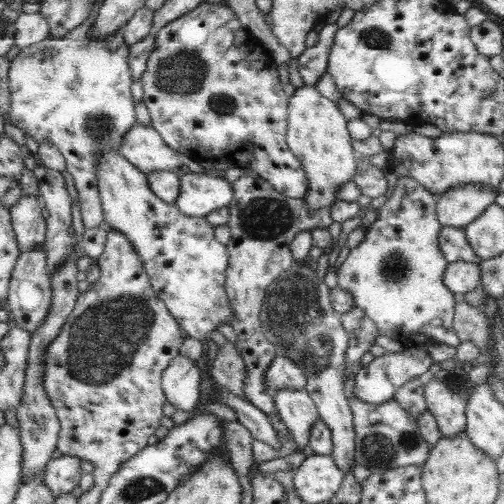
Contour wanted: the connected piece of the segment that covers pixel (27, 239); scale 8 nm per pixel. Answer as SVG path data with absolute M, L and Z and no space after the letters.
M24 194L20 204L12 208L16 236L19 237L22 252L34 252L47 246L48 222L42 214L38 196Z

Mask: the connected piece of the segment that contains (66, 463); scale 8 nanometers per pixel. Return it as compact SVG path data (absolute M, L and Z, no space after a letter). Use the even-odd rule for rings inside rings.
M63 455L52 459L47 465L47 486L56 497L62 494L72 494L76 488L80 487L82 476L84 476L82 457Z

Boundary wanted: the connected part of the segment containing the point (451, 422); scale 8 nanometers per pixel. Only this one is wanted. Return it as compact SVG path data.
M457 362L453 368L450 368L450 370L442 369L440 372L436 372L436 374L430 374L428 372L423 377L424 397L427 403L427 412L430 412L430 414L434 416L442 436L446 436L446 438L454 438L454 436L458 436L460 432L464 432L466 428L467 417L465 411L467 410L468 400L472 395L472 390L477 387L474 382L470 382L471 378L470 372L466 371L459 362Z

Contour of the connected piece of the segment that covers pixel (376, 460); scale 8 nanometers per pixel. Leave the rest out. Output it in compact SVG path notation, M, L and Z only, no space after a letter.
M355 396L349 399L349 408L353 415L357 464L377 474L382 470L410 465L421 467L426 462L431 447L420 434L417 420L400 409L393 398L383 404L372 405Z

